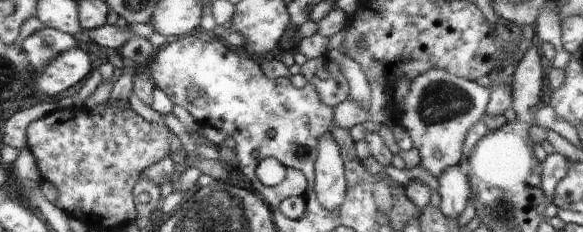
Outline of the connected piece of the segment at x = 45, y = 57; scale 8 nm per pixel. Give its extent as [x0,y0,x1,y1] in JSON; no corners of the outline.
[21,27,87,73]

